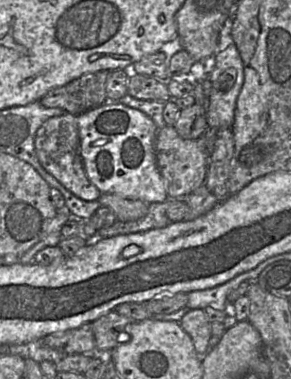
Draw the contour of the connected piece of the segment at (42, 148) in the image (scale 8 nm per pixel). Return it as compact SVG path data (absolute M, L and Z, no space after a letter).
M64 113L46 120L36 132L35 150L41 165L75 196L86 201L99 199L102 193L89 180L84 169L76 115Z

